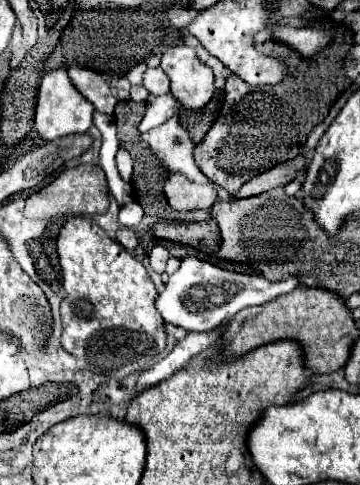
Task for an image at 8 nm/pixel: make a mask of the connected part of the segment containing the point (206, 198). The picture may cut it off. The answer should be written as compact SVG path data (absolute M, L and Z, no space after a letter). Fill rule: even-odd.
M172 174L164 186L168 204L174 210L208 210L216 202L216 188L214 186L200 186L190 182L186 176Z

